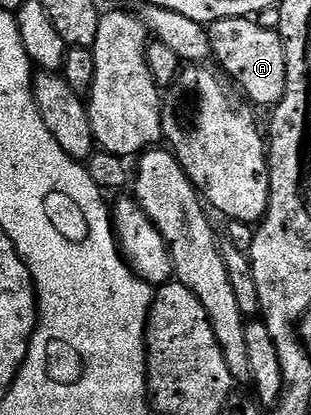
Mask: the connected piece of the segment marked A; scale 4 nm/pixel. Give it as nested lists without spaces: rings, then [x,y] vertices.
[[[231,16],[215,20],[213,24],[207,25],[207,30],[208,41],[212,47],[211,59],[220,63],[219,71],[225,77],[230,76],[258,107],[268,110],[279,104],[286,90],[286,50],[279,31],[265,30],[263,26],[259,25],[256,18],[246,16]]]

